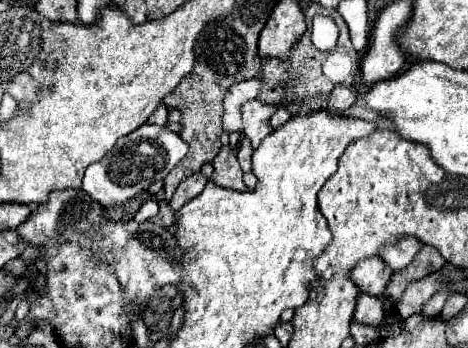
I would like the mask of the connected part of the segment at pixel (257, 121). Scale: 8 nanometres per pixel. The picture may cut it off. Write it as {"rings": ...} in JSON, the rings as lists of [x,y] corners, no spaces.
{"rings":[[[249,100],[247,104],[243,104],[243,108],[241,108],[241,112],[243,112],[243,132],[255,148],[261,144],[261,140],[265,136],[269,136],[273,132],[267,122],[275,114],[275,110],[277,110],[277,106],[265,104],[265,102],[259,102],[259,100]]]}

